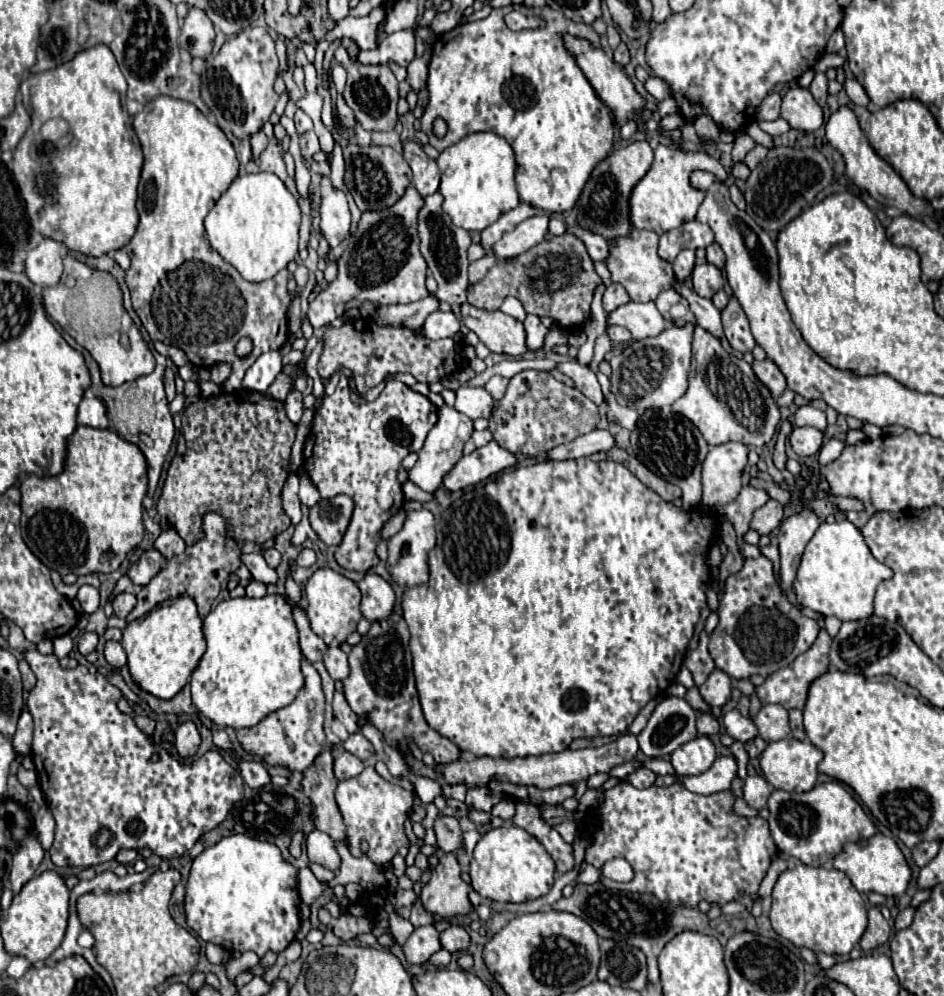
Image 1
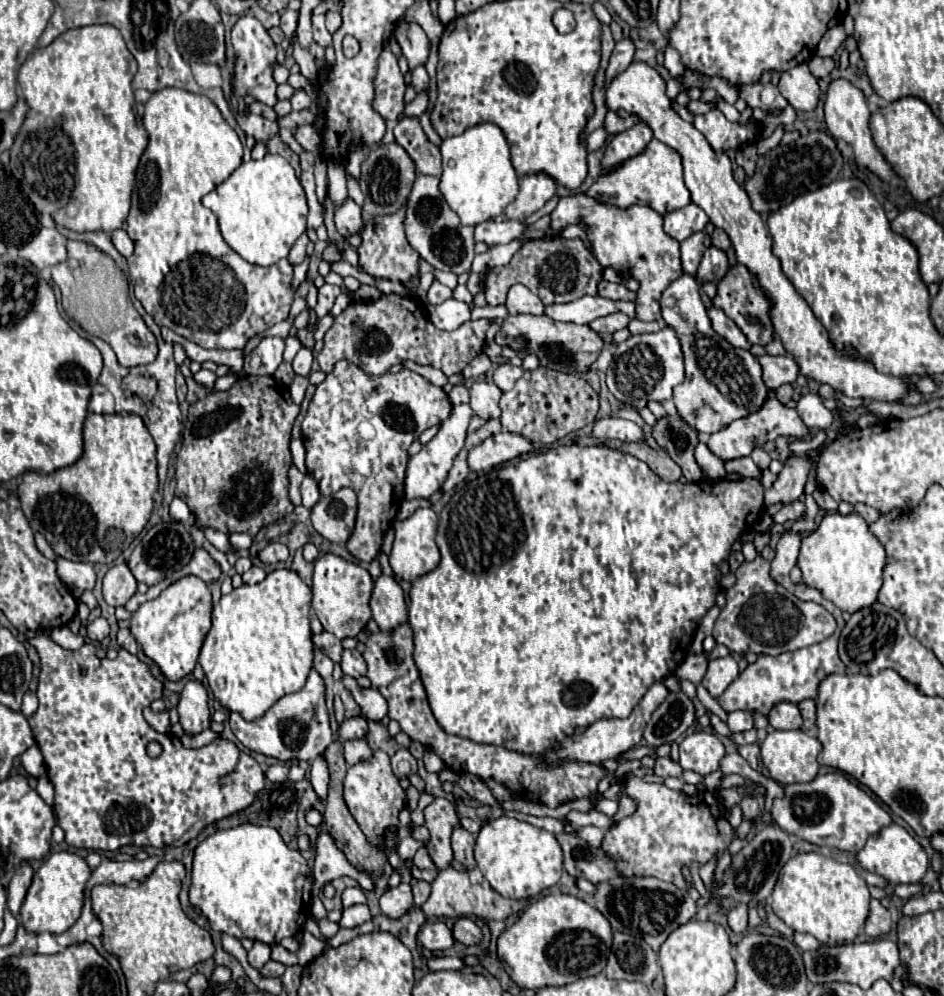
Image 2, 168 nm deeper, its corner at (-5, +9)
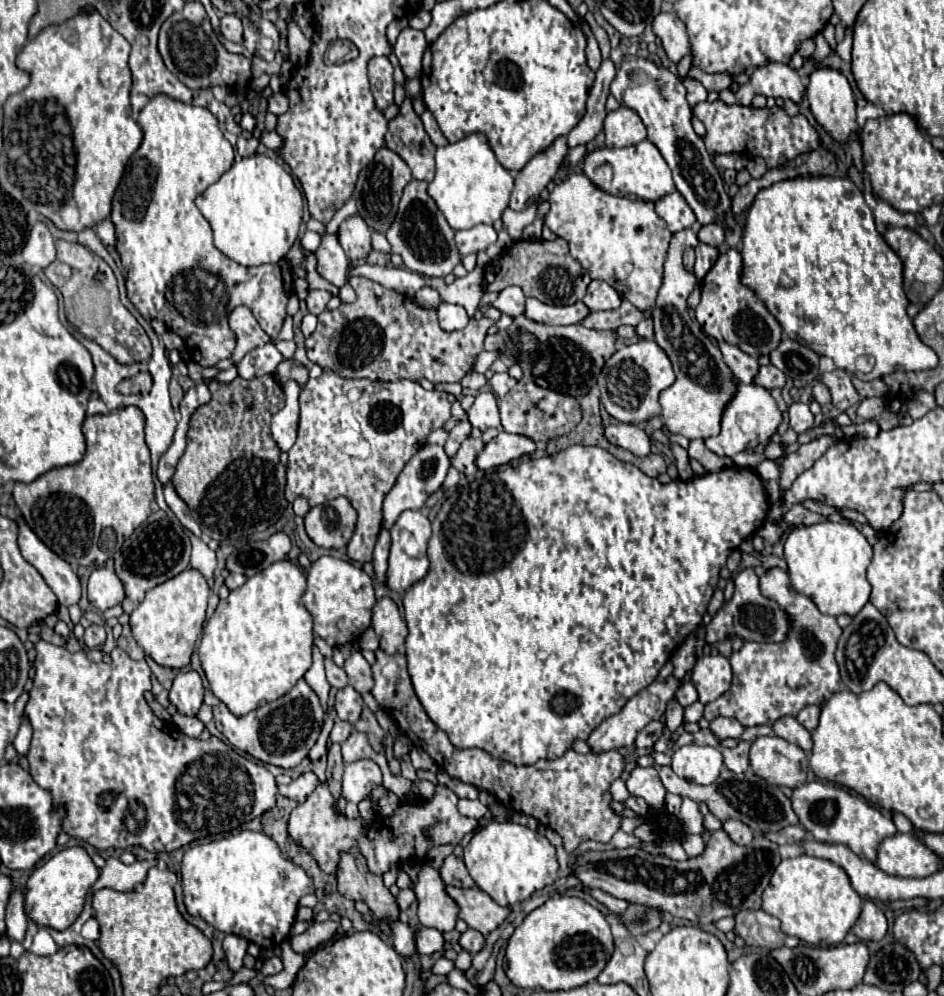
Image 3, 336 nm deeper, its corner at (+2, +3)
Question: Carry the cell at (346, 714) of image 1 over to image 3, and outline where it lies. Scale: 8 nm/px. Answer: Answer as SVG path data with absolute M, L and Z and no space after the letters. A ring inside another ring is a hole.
M351 686L343 688L343 690L337 690L337 700L335 700L335 710L337 710L337 716L341 720L347 720L351 724L355 724L361 716L361 710L363 710L363 700L361 700L361 694L355 692Z

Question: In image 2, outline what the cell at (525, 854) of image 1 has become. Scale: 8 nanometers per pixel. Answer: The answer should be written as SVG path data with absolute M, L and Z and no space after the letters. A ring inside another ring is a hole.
M496 818L482 826L474 846L476 866L490 886L504 898L532 898L554 886L564 870L562 848L552 832L536 828L516 818Z

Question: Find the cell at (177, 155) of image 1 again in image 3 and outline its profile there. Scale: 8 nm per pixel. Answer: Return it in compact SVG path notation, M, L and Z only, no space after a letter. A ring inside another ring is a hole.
M157 94L141 110L137 122L143 130L143 142L125 168L111 212L111 222L117 230L117 250L127 272L127 298L147 322L159 320L167 326L167 330L181 336L191 360L199 366L213 366L231 356L235 348L235 334L229 328L229 314L237 306L247 306L259 326L271 338L277 338L287 316L287 300L293 292L291 268L281 262L253 268L233 262L213 246L211 226L195 206L195 198L203 194L207 186L217 182L233 164L233 146L223 136L217 118L207 108L179 102L167 94Z

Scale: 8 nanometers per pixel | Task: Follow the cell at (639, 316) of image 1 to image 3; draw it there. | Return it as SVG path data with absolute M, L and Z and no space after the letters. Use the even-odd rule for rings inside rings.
M527 298L527 308L525 308L527 318L531 318L535 322L551 324L551 326L579 324L589 314L591 314L591 310L583 302L575 302L573 306L549 306L535 298Z

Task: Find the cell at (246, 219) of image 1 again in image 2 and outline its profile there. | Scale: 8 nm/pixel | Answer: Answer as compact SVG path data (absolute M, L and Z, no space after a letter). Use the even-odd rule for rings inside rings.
M268 152L262 160L242 162L230 178L202 198L202 204L218 216L226 244L250 264L272 266L286 258L292 244L306 230L308 204L304 188L288 160L278 154Z

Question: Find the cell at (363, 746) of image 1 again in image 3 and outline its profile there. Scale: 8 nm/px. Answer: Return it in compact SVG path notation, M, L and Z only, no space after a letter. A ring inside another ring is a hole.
M337 718L337 720L335 720L335 726L333 726L333 730L331 730L331 742L343 744L343 742L351 736L351 732L353 732L353 726L351 726L349 722Z

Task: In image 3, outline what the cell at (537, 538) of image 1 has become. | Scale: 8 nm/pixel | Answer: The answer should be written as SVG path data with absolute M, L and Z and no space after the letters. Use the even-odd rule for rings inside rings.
M571 446L553 456L525 460L519 466L485 472L481 478L459 486L443 502L433 520L433 536L427 548L431 560L429 574L415 582L403 596L403 616L409 628L409 636L405 640L409 676L427 716L437 728L447 732L455 748L483 748L491 756L517 766L535 764L539 758L553 760L563 756L577 736L585 740L597 724L621 712L621 708L637 692L653 684L655 676L669 660L669 648L673 654L689 632L701 624L727 556L763 526L767 512L769 500L763 492L761 480L749 468L733 466L717 474L707 472L705 476L685 482L673 480L669 484L661 484L659 480L645 476L637 466L617 460L613 454L597 446Z

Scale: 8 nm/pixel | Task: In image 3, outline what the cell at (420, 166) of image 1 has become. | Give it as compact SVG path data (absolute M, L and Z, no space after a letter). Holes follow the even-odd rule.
M405 98L405 102L401 104L397 118L389 122L385 142L393 152L397 152L407 162L413 179L425 182L433 180L435 146L427 132L423 130L421 118L413 112L409 98Z

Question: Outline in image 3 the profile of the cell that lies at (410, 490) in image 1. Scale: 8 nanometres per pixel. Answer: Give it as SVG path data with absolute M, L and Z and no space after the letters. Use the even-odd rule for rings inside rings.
M469 436L469 438L461 444L459 452L451 458L451 466L455 466L461 474L467 474L467 476L471 474L471 476L473 476L473 472L477 472L473 460L475 460L477 452L481 452L484 446L485 444L483 444L481 438L473 438L473 436Z

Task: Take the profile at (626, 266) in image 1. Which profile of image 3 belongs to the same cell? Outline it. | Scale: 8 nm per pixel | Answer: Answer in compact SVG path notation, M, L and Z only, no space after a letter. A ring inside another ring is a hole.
M571 174L567 180L563 180L559 186L553 188L547 200L551 208L543 218L543 222L551 232L555 232L559 238L565 238L569 242L571 256L589 272L591 278L611 284L621 298L627 298L637 310L645 314L645 318L651 318L657 292L663 284L663 264L672 238L663 220L659 216L655 218L653 204L643 200L631 202L627 198L605 194L599 188L593 188L589 178L583 174Z

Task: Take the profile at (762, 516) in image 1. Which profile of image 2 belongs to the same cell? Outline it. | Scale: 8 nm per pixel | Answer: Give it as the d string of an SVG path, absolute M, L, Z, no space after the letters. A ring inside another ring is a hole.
M788 456L784 462L782 472L778 474L778 480L770 490L764 494L764 502L776 504L776 502L794 502L800 494L804 494L804 484L808 480L812 468L812 458L810 456Z

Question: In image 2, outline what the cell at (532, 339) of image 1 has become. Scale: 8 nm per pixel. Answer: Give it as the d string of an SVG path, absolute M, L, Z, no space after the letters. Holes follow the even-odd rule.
M514 284L508 290L508 296L506 296L506 304L504 306L508 308L508 314L534 314L534 316L544 314L542 300L536 294L532 294L522 284Z

